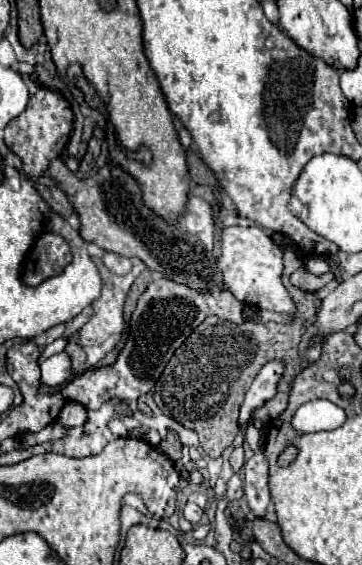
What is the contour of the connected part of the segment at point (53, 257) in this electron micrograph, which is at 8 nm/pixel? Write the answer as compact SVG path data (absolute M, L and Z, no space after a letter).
M41 234L25 258L23 282L27 286L39 286L47 278L61 274L61 268L73 258L67 248L69 246L59 234Z

